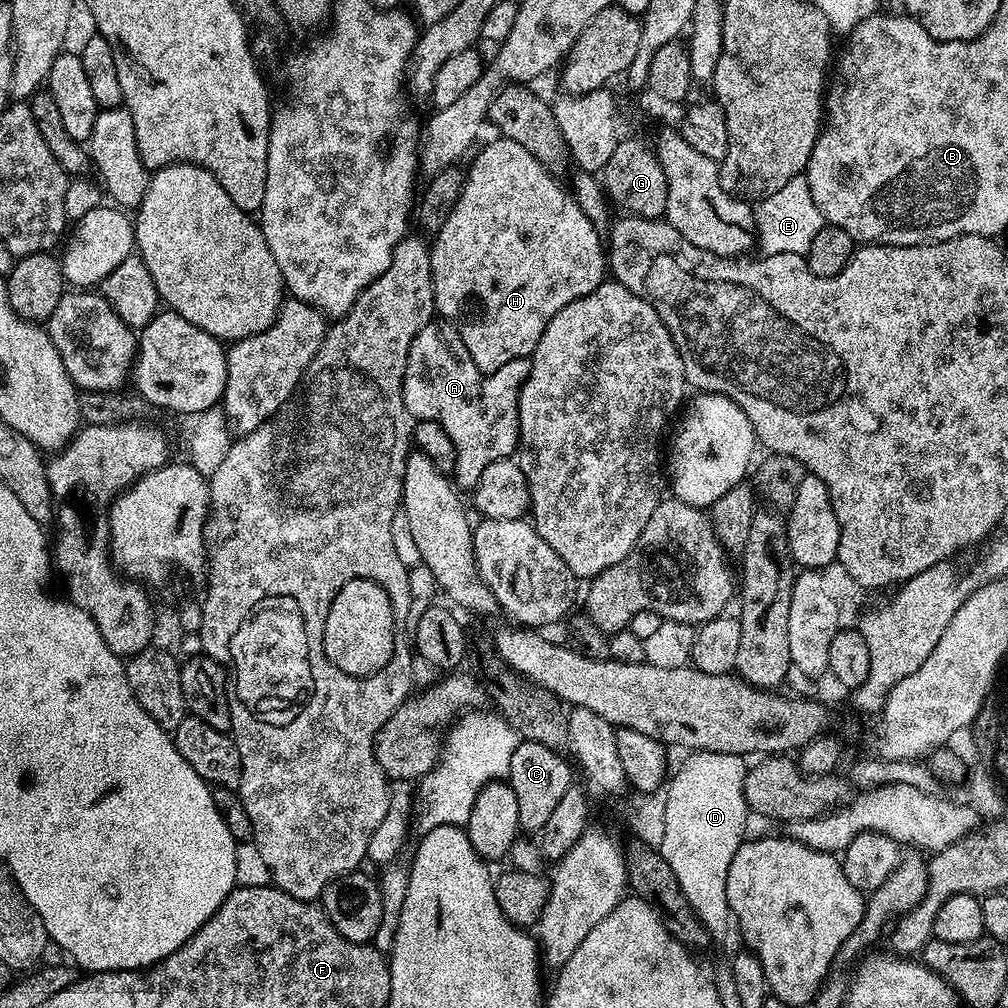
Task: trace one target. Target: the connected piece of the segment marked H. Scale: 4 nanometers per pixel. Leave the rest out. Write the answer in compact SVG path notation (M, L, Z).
M495 139L473 158L472 165L467 165L464 185L458 202L450 210L444 225L434 233L433 240L436 241L431 241L430 244L436 312L458 330L466 350L470 350L470 358L474 362L474 366L478 366L478 370L485 374L497 372L502 367L502 362L514 362L531 357L532 352L538 346L538 338L542 338L542 330L546 330L550 318L554 318L554 314L558 314L558 310L562 310L562 306L570 306L570 302L590 294L606 280L606 244L602 239L602 233L596 230L589 218L583 214L573 193L565 185L564 189L556 181L559 179L544 168L542 162L538 162L538 158L534 158L534 154L530 154L530 150L526 150L526 146L518 146L518 142L513 140Z

